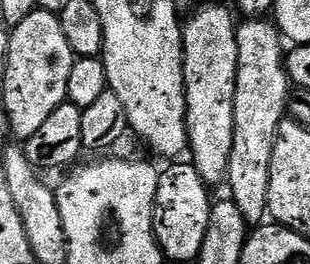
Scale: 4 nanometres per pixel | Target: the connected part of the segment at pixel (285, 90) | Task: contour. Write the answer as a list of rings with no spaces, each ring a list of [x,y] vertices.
[[[249,17],[244,22],[237,29],[239,57],[233,98],[233,148],[224,178],[229,182],[228,198],[239,205],[246,224],[256,229],[266,222],[269,213],[267,189],[271,185],[271,153],[275,153],[279,125],[286,118],[291,102],[291,84],[285,72],[287,51],[281,48],[281,32],[261,17]]]

